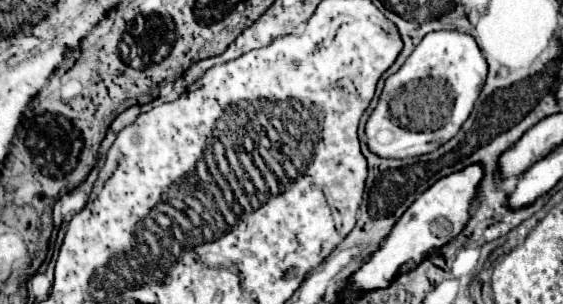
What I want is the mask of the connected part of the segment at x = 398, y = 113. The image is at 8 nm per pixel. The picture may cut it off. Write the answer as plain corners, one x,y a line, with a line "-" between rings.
457,30
427,34
405,64
385,80
377,108
365,124
365,140
379,158
413,158
451,140
469,118
483,88
487,62
477,42

